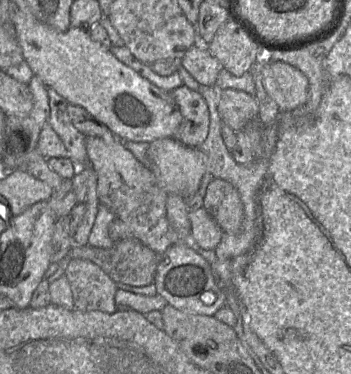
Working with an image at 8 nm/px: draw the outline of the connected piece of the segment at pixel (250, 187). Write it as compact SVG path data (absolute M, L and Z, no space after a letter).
M179 64L178 72L182 78L183 85L199 93L206 101L210 113L209 132L205 141L198 147L207 156L207 166L202 177L201 184L192 197L186 198L187 205L191 210L198 210L204 208L204 197L207 192L209 184L216 179L222 179L231 183L240 195L244 207L244 219L242 222L242 229L245 232L254 232L254 245L257 237L257 218L256 218L256 200L258 189L262 184L262 179L265 176L268 168L268 159L259 159L256 157L249 164L237 163L231 152L227 149L221 134L222 120L218 112L218 102L220 97L220 89L216 86L206 86L199 83L193 76Z

